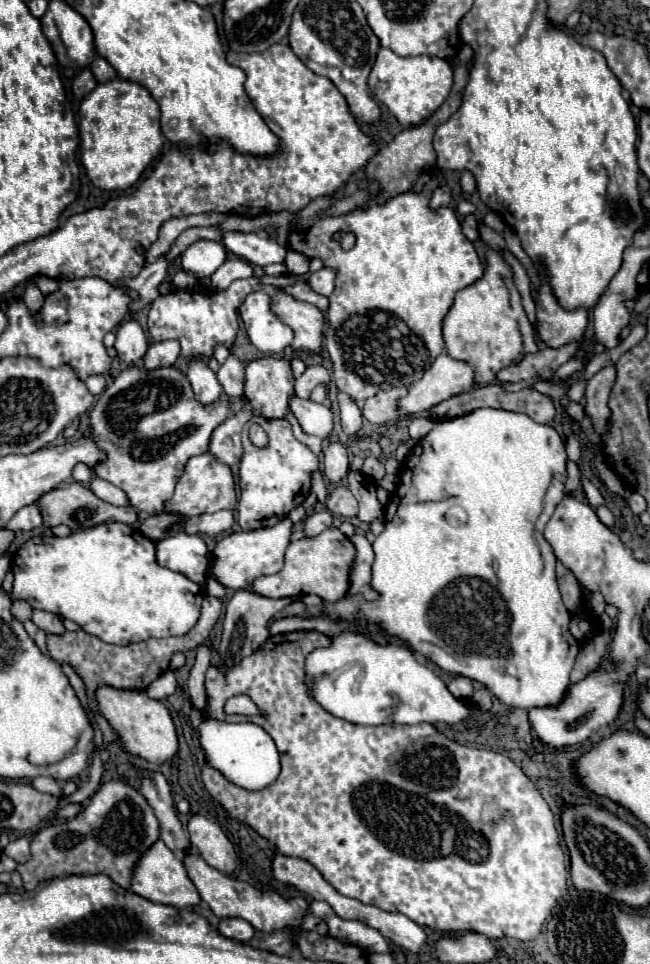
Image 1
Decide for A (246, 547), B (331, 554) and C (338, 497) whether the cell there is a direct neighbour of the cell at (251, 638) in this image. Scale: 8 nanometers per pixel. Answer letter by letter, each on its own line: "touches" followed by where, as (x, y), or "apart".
A: touches (240, 588)
B: touches (272, 597)
C: apart

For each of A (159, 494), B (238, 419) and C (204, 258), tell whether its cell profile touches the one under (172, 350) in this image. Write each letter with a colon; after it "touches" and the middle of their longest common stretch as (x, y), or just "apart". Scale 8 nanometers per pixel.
A: touches (155, 367)
B: apart
C: apart

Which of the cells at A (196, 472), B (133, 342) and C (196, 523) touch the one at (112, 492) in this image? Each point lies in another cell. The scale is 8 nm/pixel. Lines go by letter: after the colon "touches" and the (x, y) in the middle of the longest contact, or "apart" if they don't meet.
A: apart
B: apart
C: apart

